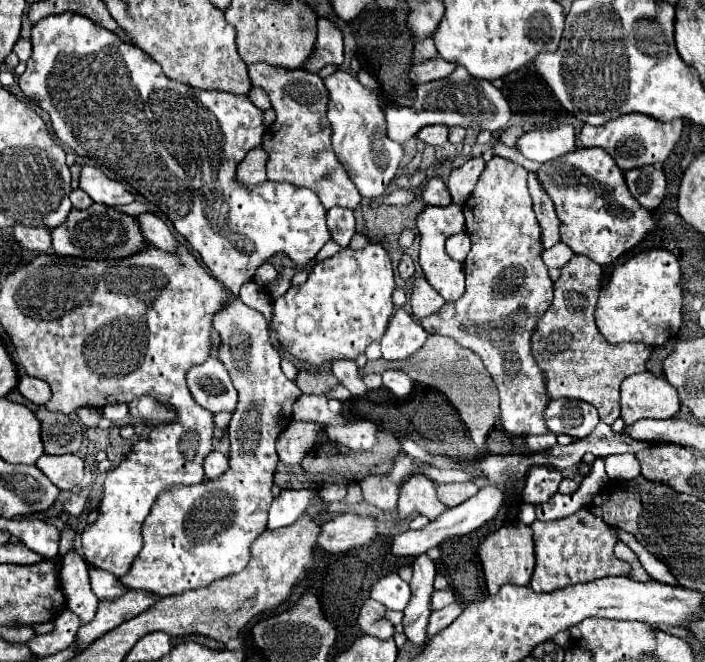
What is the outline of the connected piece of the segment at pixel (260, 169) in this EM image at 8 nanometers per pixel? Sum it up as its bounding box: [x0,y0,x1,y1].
[235,147,267,185]

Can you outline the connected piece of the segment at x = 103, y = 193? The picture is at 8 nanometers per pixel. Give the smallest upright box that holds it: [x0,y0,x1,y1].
[81,165,135,207]

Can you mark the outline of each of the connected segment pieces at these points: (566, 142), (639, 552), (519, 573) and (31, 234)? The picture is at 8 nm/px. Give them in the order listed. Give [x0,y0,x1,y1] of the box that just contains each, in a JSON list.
[[517,125,577,163],[617,531,675,585],[483,523,535,595],[15,225,51,253]]

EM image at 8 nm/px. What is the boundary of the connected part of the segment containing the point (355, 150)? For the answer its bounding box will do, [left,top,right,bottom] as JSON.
[325,71,403,199]

